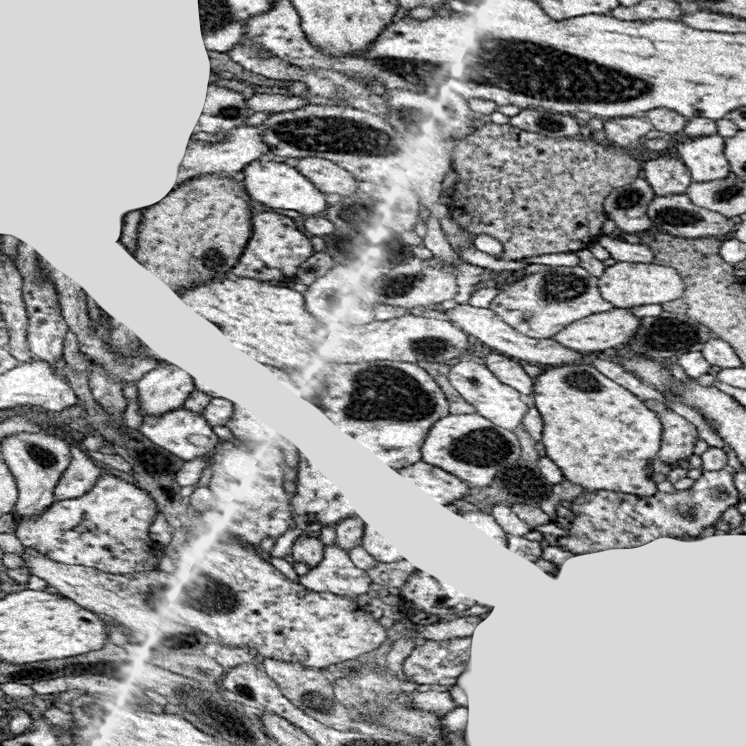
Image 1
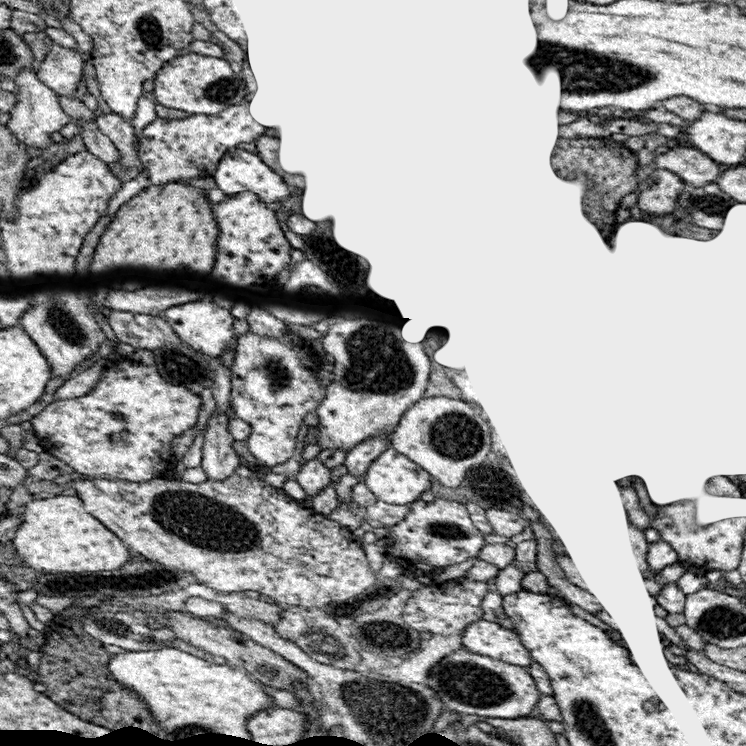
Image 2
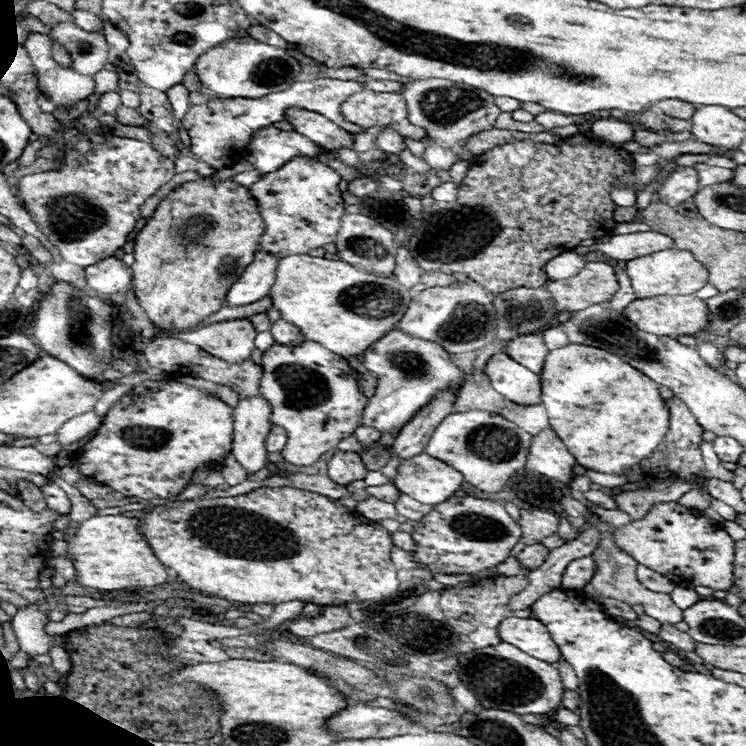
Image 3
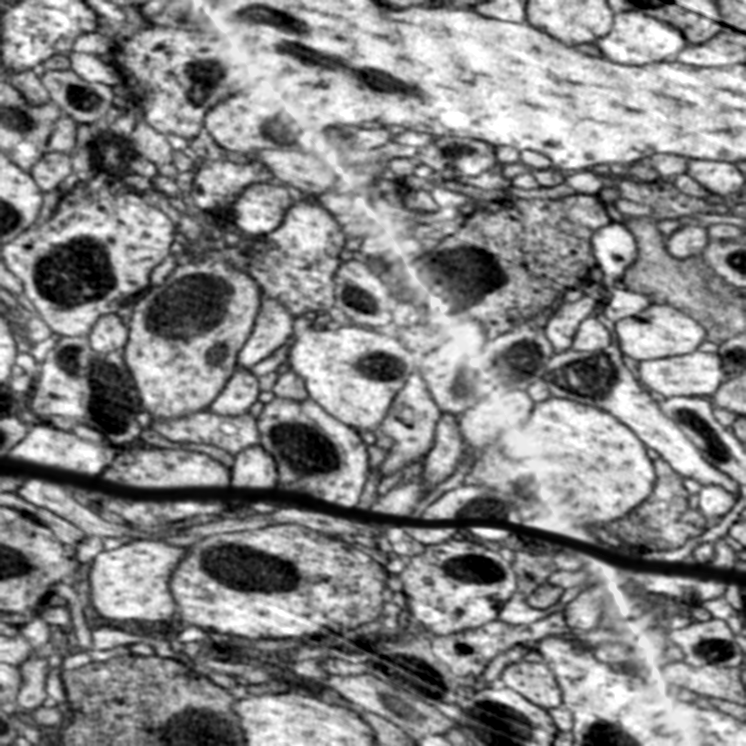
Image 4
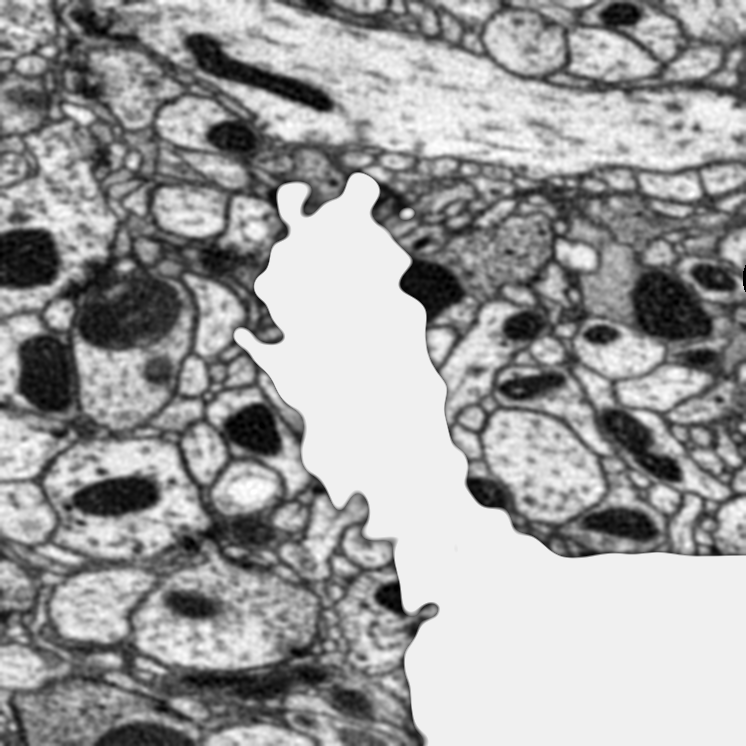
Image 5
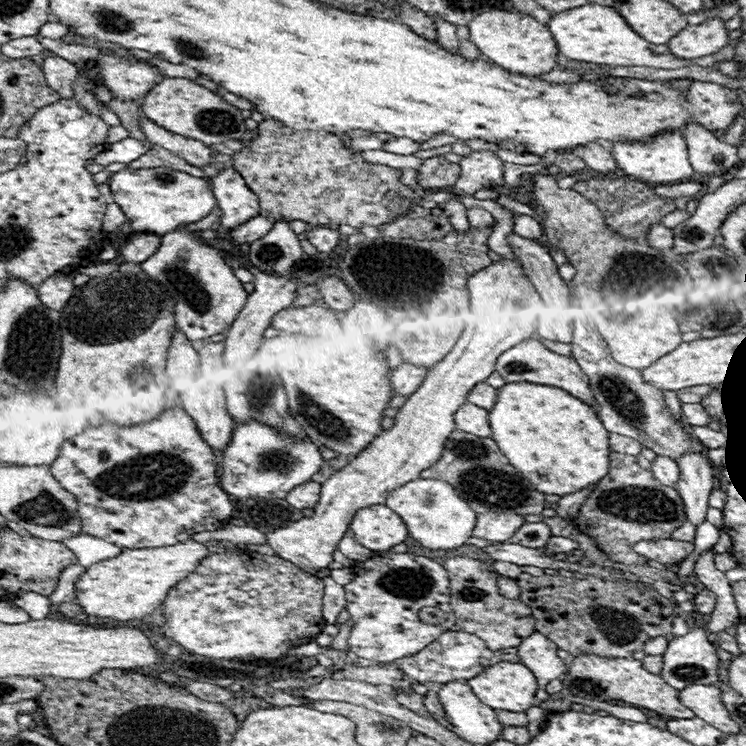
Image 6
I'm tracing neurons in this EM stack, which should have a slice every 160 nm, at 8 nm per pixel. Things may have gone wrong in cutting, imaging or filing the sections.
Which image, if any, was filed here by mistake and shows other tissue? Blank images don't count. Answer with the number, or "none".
none

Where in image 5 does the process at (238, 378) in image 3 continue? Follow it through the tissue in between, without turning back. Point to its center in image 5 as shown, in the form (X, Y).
(177, 415)

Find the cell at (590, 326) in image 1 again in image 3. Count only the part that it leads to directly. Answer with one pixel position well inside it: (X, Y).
(666, 315)

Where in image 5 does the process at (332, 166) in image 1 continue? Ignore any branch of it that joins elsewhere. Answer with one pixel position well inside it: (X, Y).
(229, 174)

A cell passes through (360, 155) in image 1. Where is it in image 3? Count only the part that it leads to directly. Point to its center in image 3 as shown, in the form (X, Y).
(369, 108)

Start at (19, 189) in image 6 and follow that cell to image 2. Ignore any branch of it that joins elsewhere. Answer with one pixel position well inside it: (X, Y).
(43, 247)

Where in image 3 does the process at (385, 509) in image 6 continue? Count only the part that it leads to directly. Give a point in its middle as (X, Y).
(423, 476)

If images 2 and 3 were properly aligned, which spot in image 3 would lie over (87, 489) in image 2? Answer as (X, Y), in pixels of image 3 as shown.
(117, 510)

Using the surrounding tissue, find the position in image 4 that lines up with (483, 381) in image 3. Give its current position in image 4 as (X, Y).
(484, 448)

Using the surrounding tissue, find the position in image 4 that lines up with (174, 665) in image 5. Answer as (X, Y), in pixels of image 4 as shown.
(231, 634)

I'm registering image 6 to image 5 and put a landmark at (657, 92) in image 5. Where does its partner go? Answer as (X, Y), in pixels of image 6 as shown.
(644, 76)

